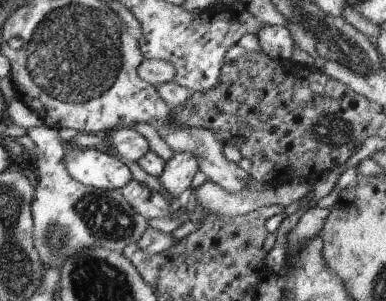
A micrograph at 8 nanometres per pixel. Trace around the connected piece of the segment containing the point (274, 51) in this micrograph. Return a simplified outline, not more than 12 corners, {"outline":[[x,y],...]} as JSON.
{"outline":[[265,23],[255,32],[260,51],[289,60],[295,48],[289,31]]}

